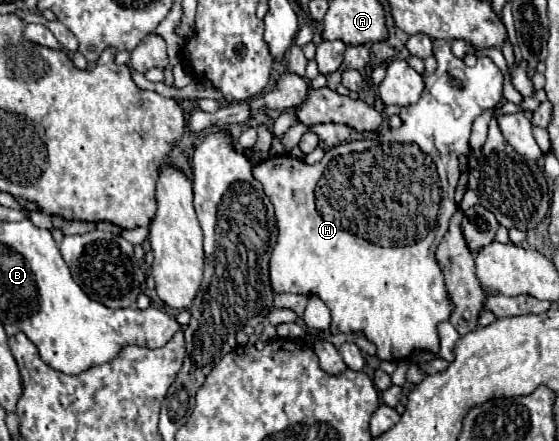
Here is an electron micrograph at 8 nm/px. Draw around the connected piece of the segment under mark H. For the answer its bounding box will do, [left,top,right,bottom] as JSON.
[253,40,503,362]

